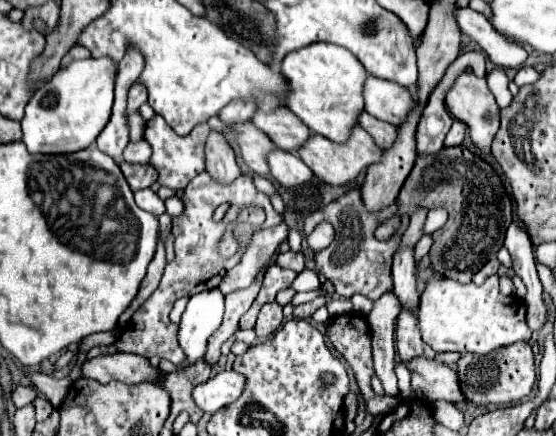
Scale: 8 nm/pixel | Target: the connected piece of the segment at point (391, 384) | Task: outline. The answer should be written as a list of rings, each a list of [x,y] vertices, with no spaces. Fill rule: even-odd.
[[[394,292],[382,294],[382,298],[374,300],[374,306],[368,314],[368,322],[372,328],[372,352],[376,354],[374,372],[380,378],[388,396],[398,394],[396,374],[394,374],[394,328],[396,318],[400,314],[398,298]]]

